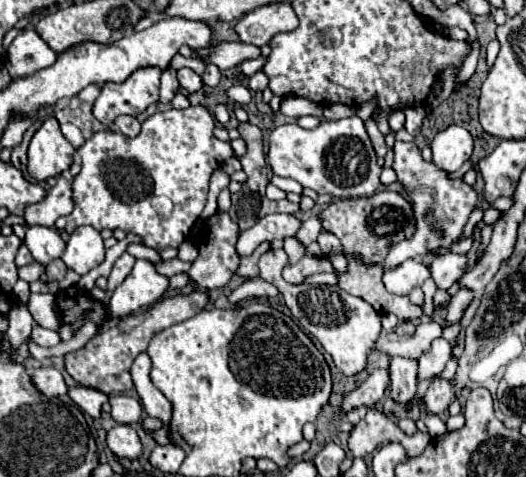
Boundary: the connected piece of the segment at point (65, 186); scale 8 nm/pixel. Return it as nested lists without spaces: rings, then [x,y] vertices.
[[[60,175],[58,183],[52,189],[48,189],[48,195],[44,201],[28,205],[24,219],[26,219],[26,225],[54,227],[56,219],[62,215],[68,215],[72,209],[74,209],[72,181]]]

